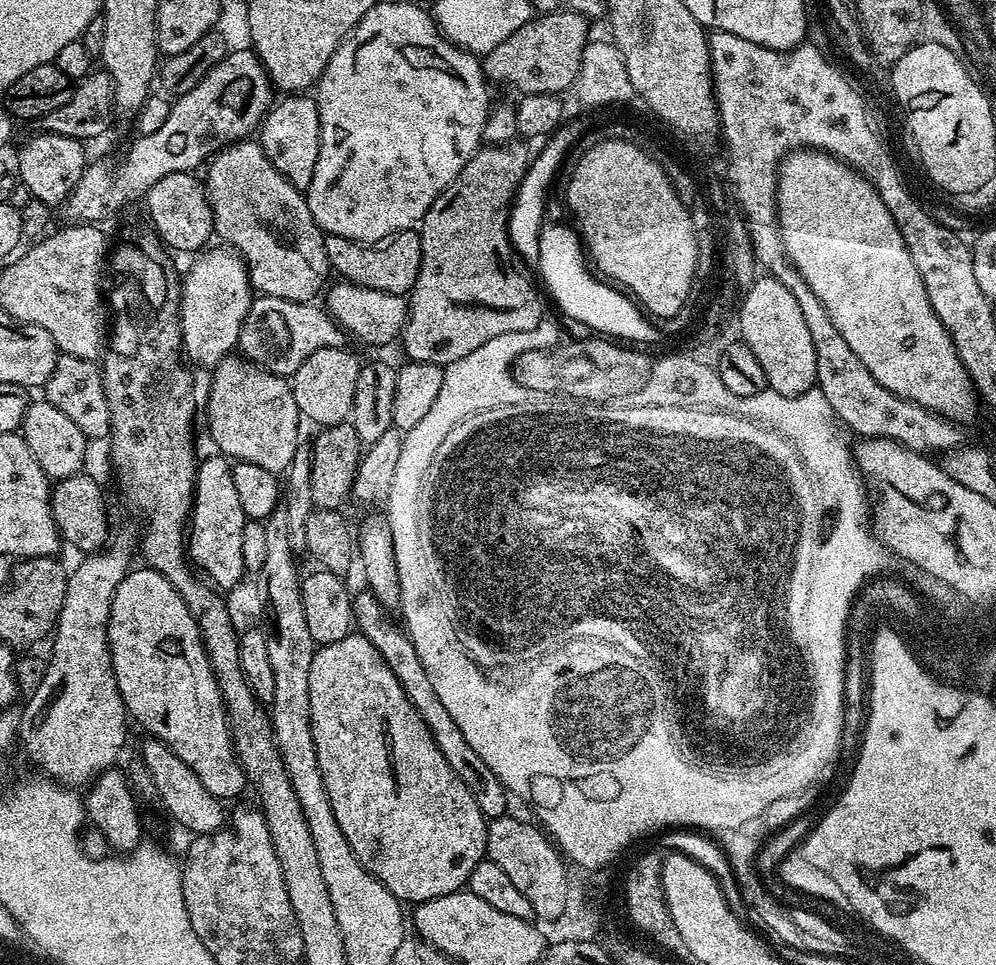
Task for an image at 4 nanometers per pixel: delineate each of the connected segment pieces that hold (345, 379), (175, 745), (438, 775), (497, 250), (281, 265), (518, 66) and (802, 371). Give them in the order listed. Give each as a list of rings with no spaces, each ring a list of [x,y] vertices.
[[[344,346],[320,348],[310,354],[290,377],[294,402],[305,421],[313,420],[319,426],[327,426],[342,424],[349,419],[362,364],[346,349]]]
[[[140,566],[137,572],[136,569],[129,571],[116,587],[108,618],[108,649],[112,651],[112,669],[127,715],[138,720],[149,737],[167,744],[175,756],[182,758],[182,762],[198,774],[198,782],[202,782],[202,786],[221,802],[242,795],[244,788],[246,792],[244,768],[232,747],[232,731],[228,729],[224,699],[220,696],[220,687],[200,638],[200,628],[175,586],[153,568]]]
[[[349,634],[333,644],[326,644],[315,649],[313,661],[310,664],[309,696],[310,714],[312,715],[312,737],[318,754],[318,766],[326,786],[326,794],[330,798],[330,810],[334,810],[334,818],[338,818],[338,826],[350,846],[350,850],[358,858],[358,862],[373,876],[377,876],[387,888],[395,894],[397,900],[407,902],[412,906],[445,896],[451,892],[461,891],[468,883],[468,875],[474,866],[485,859],[488,851],[488,820],[482,814],[478,802],[470,794],[470,790],[454,774],[454,770],[446,762],[444,749],[432,737],[430,729],[424,725],[422,717],[416,713],[414,705],[408,701],[404,688],[398,677],[392,673],[390,665],[384,661],[377,645],[363,634]]]
[[[516,138],[504,144],[481,147],[438,194],[438,198],[434,198],[420,221],[422,262],[416,286],[410,293],[410,313],[402,329],[409,361],[447,366],[478,350],[478,346],[486,346],[490,338],[541,327],[544,304],[535,286],[524,277],[525,269],[518,263],[508,236],[509,209],[530,163],[530,153],[523,143],[527,144]]]
[[[241,142],[231,148],[225,148],[207,168],[206,191],[212,206],[215,235],[234,244],[232,246],[246,261],[253,289],[257,293],[274,298],[315,301],[315,296],[320,291],[321,295],[329,283],[330,265],[324,249],[325,233],[313,209],[312,212],[308,209],[309,201],[302,195],[301,189],[294,187],[285,176],[278,174],[278,170],[274,170],[274,166],[256,142]]]
[[[571,10],[545,12],[533,15],[510,38],[506,38],[482,60],[484,75],[489,81],[506,80],[514,84],[519,93],[551,92],[564,94],[576,83],[584,48],[590,39],[589,21]]]
[[[771,274],[757,275],[747,285],[748,293],[738,304],[739,335],[754,350],[754,358],[762,365],[768,388],[786,397],[805,394],[816,384],[816,355],[810,338],[810,326],[798,306],[798,298]]]

